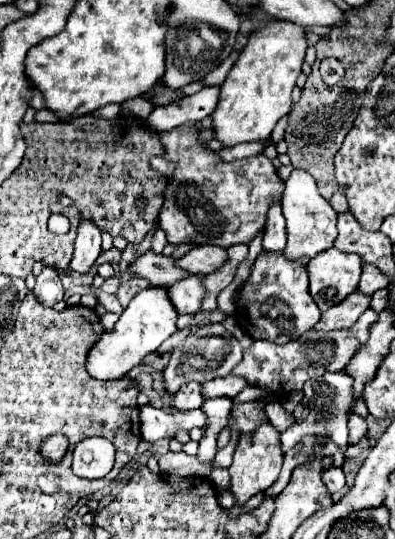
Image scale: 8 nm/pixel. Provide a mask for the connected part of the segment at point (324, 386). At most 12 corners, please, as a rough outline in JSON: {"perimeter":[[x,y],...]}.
{"perimeter":[[326,372],[304,384],[310,414],[280,434],[283,454],[304,436],[348,446],[352,378]]}

